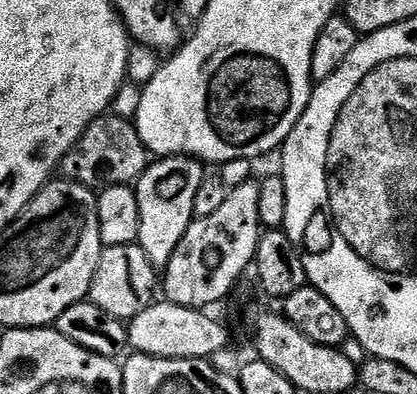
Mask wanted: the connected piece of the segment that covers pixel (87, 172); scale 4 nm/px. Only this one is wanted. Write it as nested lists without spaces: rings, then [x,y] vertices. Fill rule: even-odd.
[[[103,116],[85,130],[76,144],[64,156],[60,167],[63,179],[78,182],[91,188],[130,186],[142,177],[152,158],[146,145],[140,140],[138,128],[133,121]]]

